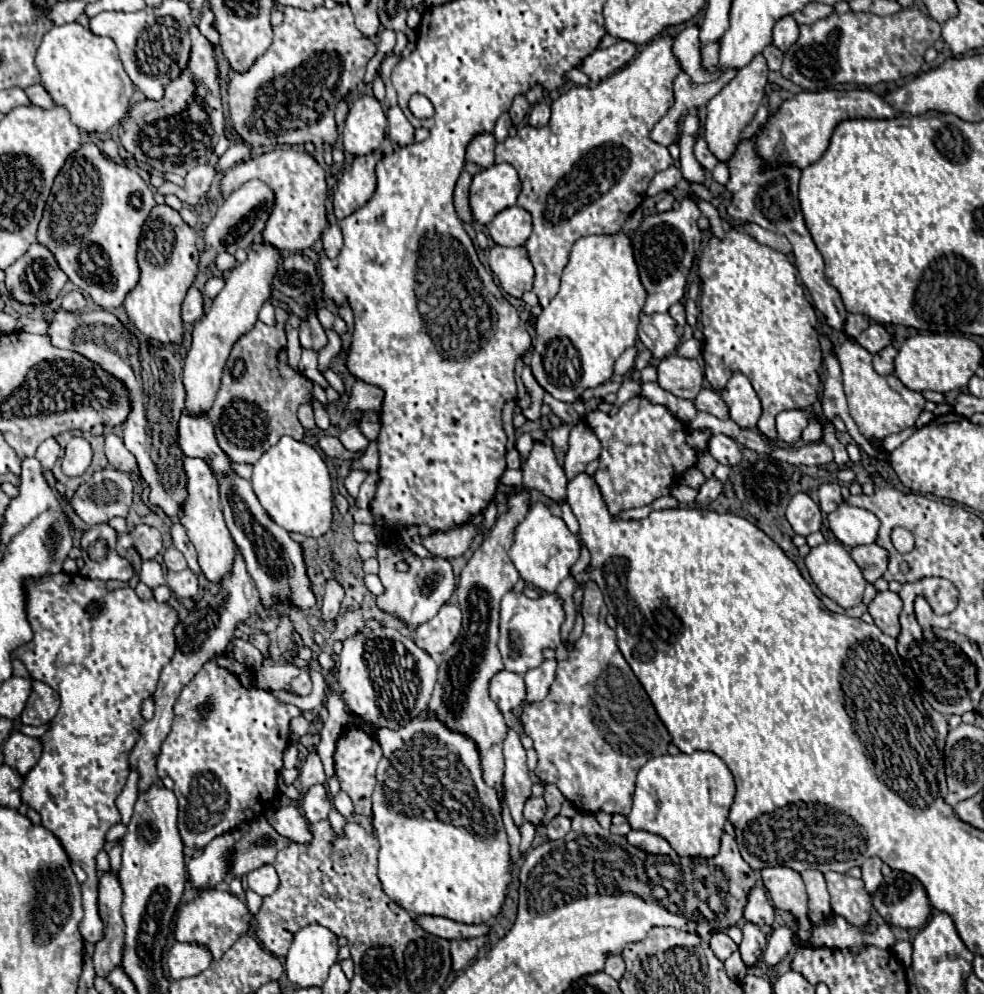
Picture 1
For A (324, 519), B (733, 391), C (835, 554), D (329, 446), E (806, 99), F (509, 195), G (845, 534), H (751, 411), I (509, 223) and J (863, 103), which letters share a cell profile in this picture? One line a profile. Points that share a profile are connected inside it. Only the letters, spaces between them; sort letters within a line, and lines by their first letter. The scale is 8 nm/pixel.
A
B H
C
D
E J
F
G
I

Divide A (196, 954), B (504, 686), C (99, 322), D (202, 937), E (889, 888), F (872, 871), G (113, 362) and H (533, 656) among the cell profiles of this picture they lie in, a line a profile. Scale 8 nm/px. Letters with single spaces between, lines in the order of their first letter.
A
B
C G
D
E
F
H

